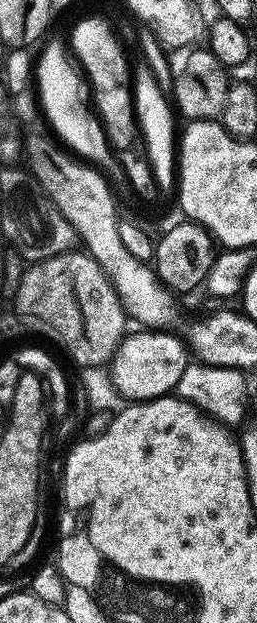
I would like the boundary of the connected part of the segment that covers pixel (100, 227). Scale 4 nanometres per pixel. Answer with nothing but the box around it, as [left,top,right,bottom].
[23,133,177,327]

